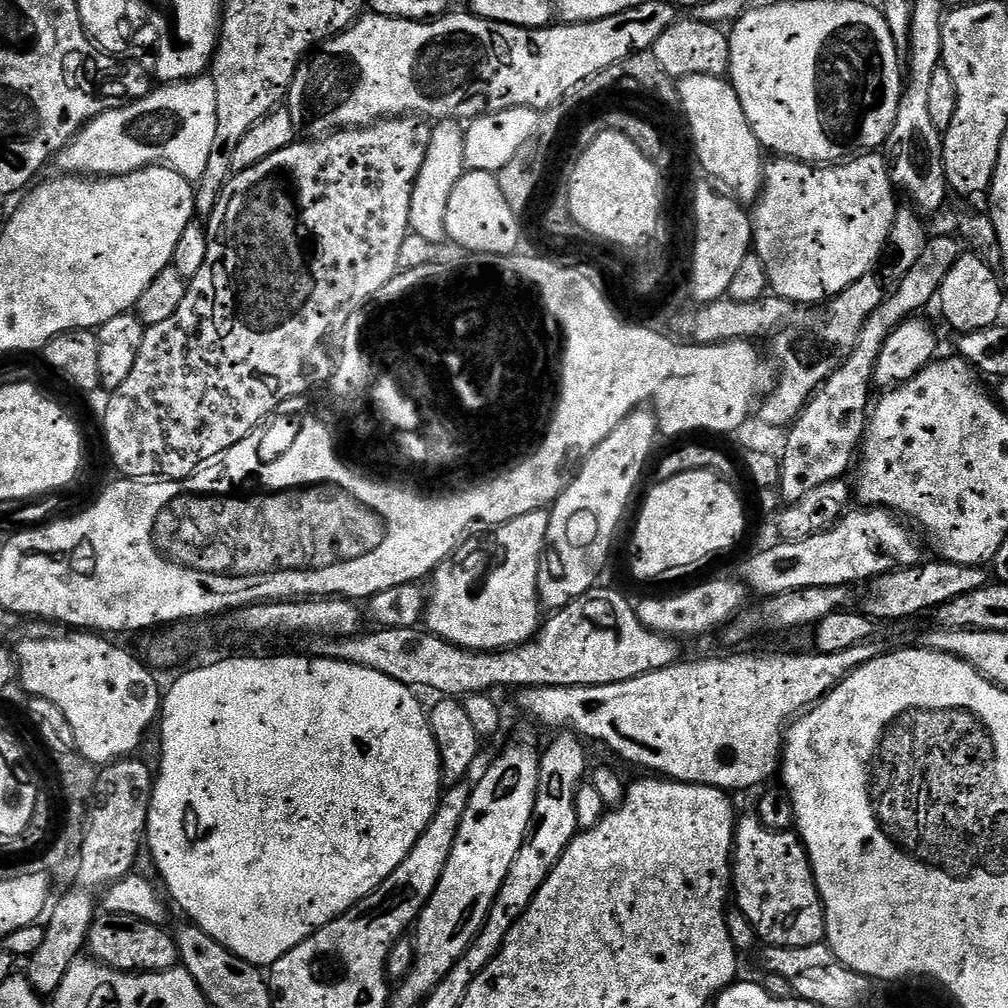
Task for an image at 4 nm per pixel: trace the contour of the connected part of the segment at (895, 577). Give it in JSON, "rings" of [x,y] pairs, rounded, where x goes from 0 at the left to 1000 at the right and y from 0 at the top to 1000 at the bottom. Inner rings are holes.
{"rings":[[[930,555],[921,560],[917,558],[905,563],[889,564],[887,567],[868,572],[862,580],[864,583],[858,599],[855,600],[855,606],[858,611],[869,617],[895,615],[921,604],[928,605],[938,596],[976,583],[981,577],[982,569],[977,563],[958,563]]]}

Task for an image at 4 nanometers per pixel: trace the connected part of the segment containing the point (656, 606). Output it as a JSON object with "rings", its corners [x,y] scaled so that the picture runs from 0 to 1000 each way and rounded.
{"rings":[[[702,575],[684,587],[675,587],[672,591],[661,592],[660,595],[639,595],[630,600],[630,605],[638,619],[659,631],[698,631],[709,623],[710,626],[717,624],[718,620],[739,602],[738,594],[744,591],[744,587],[731,575]]]}

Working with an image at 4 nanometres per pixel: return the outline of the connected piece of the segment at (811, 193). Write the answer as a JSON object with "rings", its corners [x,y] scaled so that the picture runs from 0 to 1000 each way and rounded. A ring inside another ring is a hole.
{"rings":[[[853,153],[831,163],[810,166],[795,159],[763,158],[758,164],[758,185],[744,210],[748,252],[760,264],[763,287],[795,304],[813,304],[833,294],[851,276],[866,269],[878,253],[891,205],[888,193],[881,160],[873,153]]]}

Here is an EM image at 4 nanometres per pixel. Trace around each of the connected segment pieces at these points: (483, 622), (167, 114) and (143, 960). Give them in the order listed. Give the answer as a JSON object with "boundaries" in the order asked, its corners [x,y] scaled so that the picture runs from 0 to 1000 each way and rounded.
{"boundaries":[[[[537,506],[534,508],[527,508],[526,510],[518,510],[518,514],[510,514],[506,518],[502,518],[501,520],[495,521],[491,525],[492,528],[489,530],[489,532],[484,532],[481,534],[480,537],[477,538],[477,540],[464,540],[465,538],[460,538],[453,543],[452,547],[448,549],[447,552],[444,553],[444,555],[438,558],[437,563],[433,564],[431,570],[428,572],[427,578],[429,578],[429,587],[427,583],[427,590],[424,592],[423,595],[423,623],[424,626],[430,627],[433,631],[438,632],[440,635],[445,635],[447,639],[454,640],[455,643],[468,643],[471,647],[494,647],[501,643],[511,643],[518,639],[523,639],[525,635],[528,634],[529,631],[532,630],[533,627],[536,626],[538,622],[538,610],[536,611],[536,607],[538,608],[538,600],[536,598],[536,590],[534,589],[534,569],[536,568],[536,553],[540,550],[540,542],[544,538],[544,508]]],[[[209,74],[193,75],[191,79],[177,79],[156,86],[139,99],[109,107],[93,117],[67,144],[60,150],[59,170],[63,173],[88,175],[124,175],[138,167],[171,167],[187,179],[196,181],[204,161],[208,158],[208,145],[216,125],[216,93],[212,93]]],[[[96,908],[85,934],[85,944],[96,956],[115,964],[164,964],[179,956],[174,928],[166,920],[128,909]]]]}

